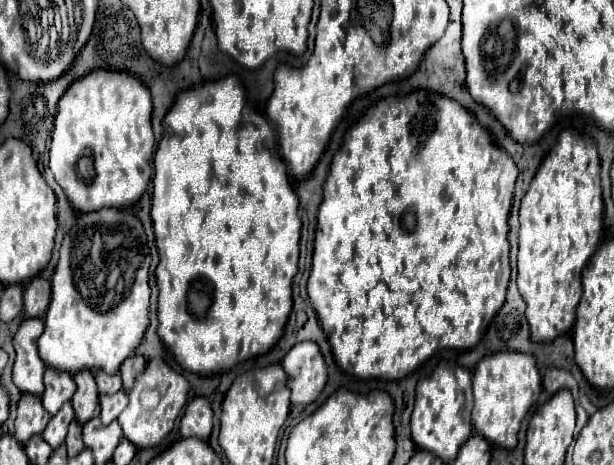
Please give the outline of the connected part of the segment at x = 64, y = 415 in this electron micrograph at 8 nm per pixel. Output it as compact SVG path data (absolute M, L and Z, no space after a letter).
M64 403L62 409L50 419L48 427L44 429L42 433L42 439L52 447L52 449L58 449L62 443L64 443L64 437L66 437L66 429L70 425L70 421L74 419L74 409L70 403Z

